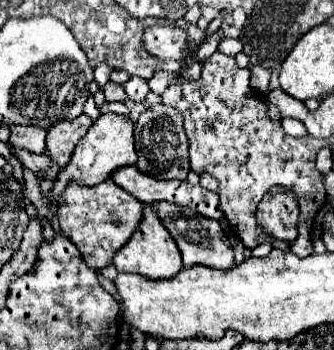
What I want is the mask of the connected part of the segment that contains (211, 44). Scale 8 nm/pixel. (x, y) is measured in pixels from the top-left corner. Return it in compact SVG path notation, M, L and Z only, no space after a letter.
M219 28L215 34L211 34L211 38L207 38L207 40L197 48L197 56L199 56L201 60L205 60L205 58L207 58L207 54L211 54L213 50L217 50L217 46L219 46L221 38L223 38L223 30Z

